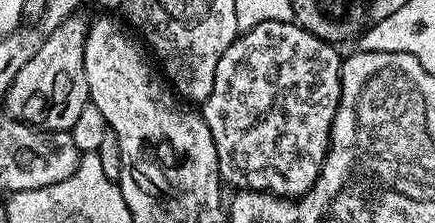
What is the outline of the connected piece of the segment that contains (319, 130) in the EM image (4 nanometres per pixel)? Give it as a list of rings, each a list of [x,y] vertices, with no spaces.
[[[296,21],[291,22],[264,22],[255,24],[255,28],[244,31],[219,56],[219,68],[215,68],[215,88],[211,88],[211,96],[200,107],[199,113],[204,118],[207,128],[211,128],[211,140],[215,144],[217,153],[217,173],[226,187],[237,186],[238,191],[260,190],[267,194],[275,194],[278,198],[296,200],[302,194],[308,192],[315,184],[315,180],[321,171],[321,165],[325,162],[325,153],[329,150],[329,133],[331,124],[335,118],[339,96],[341,95],[341,64],[342,55],[337,55],[336,45],[324,42],[311,32],[297,25]]]

